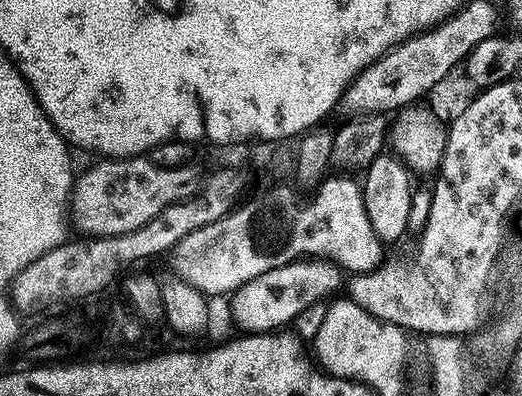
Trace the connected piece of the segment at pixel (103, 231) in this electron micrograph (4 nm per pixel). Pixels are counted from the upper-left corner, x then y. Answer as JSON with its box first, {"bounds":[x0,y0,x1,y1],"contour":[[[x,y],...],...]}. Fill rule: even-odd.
{"bounds":[68,157,200,237],"contour":[[[135,157],[121,161],[98,161],[95,167],[79,174],[74,180],[68,204],[68,219],[86,237],[119,235],[132,229],[140,229],[160,209],[188,199],[195,194],[200,175],[193,166],[160,167],[146,157]]]}

